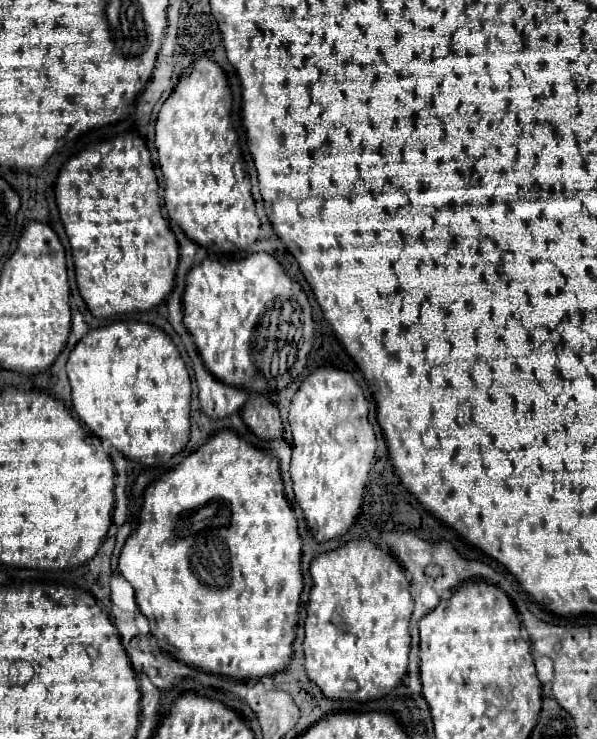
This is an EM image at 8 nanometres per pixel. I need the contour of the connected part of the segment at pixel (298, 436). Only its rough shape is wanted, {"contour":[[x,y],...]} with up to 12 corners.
{"contour":[[355,378],[291,400],[293,492],[317,542],[361,514],[377,450]]}

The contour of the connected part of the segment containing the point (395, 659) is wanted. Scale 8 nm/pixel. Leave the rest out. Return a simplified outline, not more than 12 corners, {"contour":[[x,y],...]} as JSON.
{"contour":[[369,540],[311,564],[307,676],[329,700],[403,682],[413,596]]}

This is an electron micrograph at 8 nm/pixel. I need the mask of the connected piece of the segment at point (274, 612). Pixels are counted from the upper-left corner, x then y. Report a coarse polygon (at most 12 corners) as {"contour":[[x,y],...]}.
{"contour":[[221,430],[119,556],[161,650],[235,682],[293,658],[279,462]]}

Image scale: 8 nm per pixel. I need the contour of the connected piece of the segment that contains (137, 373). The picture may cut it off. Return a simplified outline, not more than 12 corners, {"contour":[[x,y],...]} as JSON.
{"contour":[[161,328],[71,350],[73,408],[125,458],[187,446],[191,378]]}

